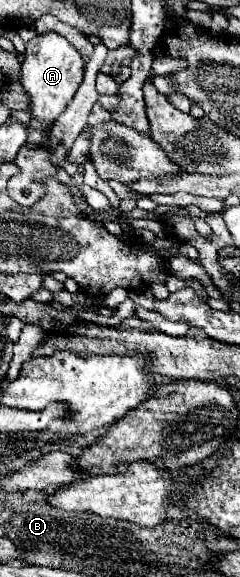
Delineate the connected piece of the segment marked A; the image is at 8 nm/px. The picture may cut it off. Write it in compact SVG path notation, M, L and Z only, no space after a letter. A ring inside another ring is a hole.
M55 32L35 36L25 46L27 46L27 50L25 50L23 66L21 66L21 70L23 70L21 84L25 86L25 90L31 98L31 122L29 122L27 142L37 142L41 138L47 138L47 136L43 136L43 128L51 126L61 116L61 112L65 110L65 106L77 92L77 88L83 80L83 72L85 72L85 60L83 60L83 56L79 56L79 52L75 48L69 46L69 42L63 36L59 36Z

